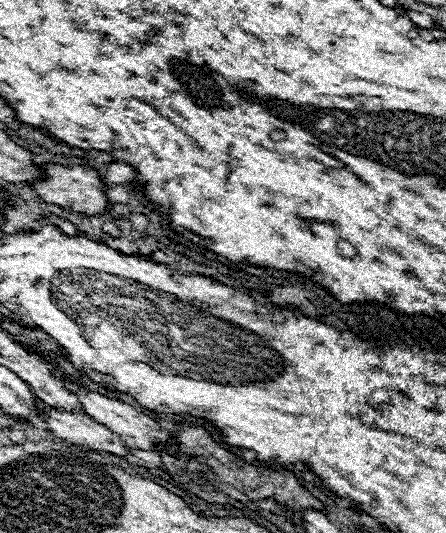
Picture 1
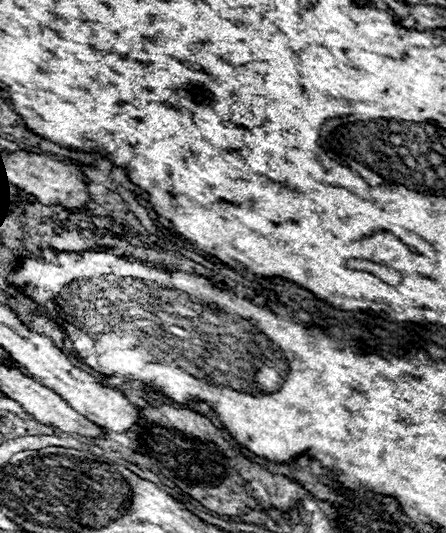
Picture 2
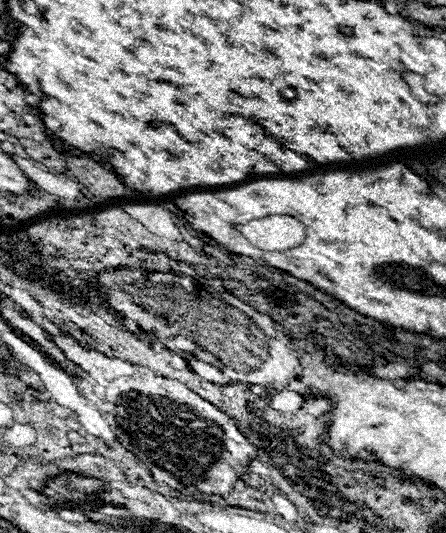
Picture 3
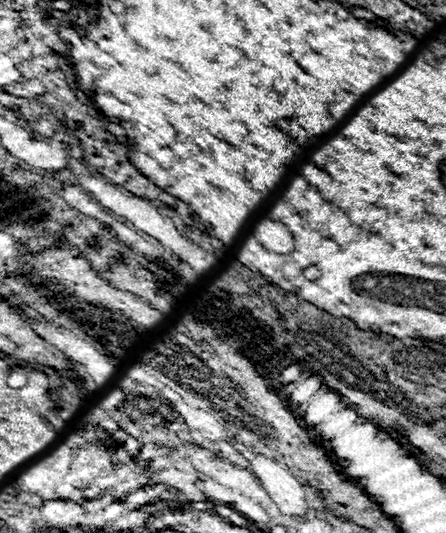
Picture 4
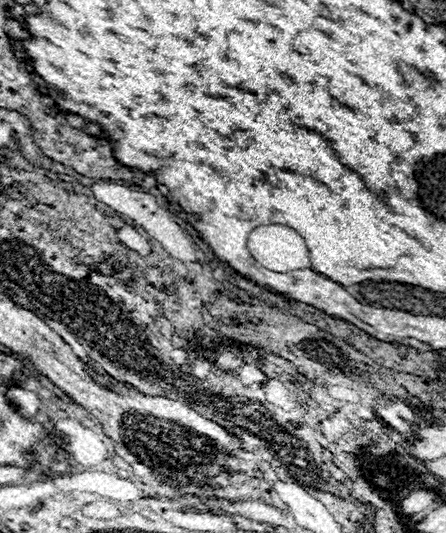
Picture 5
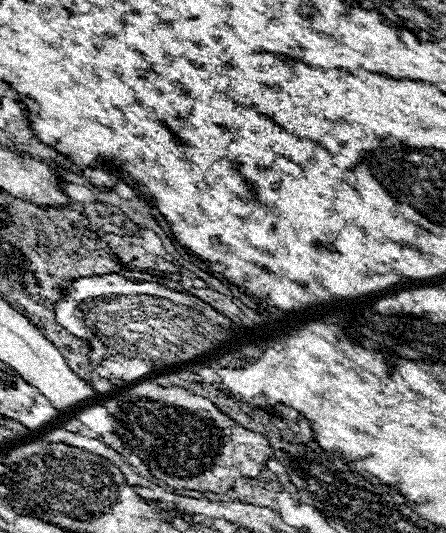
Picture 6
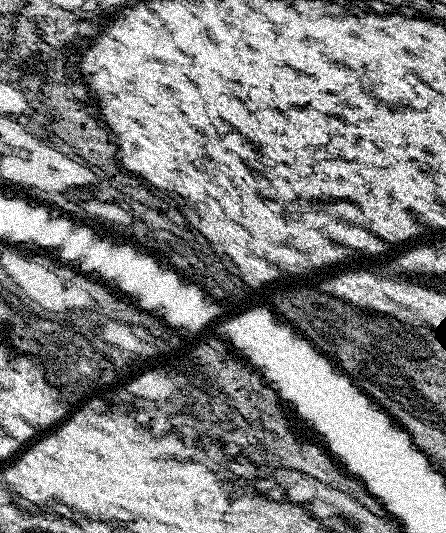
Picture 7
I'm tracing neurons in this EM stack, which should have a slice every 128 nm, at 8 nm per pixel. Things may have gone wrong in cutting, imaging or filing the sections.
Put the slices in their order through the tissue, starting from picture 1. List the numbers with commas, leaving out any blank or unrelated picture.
1, 2, 6, 3, 5, 4, 7

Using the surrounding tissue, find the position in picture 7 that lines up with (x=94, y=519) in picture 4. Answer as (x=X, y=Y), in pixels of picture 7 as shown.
(x=95, y=521)

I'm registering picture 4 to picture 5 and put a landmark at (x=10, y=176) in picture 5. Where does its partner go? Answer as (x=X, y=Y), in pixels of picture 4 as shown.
(x=24, y=180)

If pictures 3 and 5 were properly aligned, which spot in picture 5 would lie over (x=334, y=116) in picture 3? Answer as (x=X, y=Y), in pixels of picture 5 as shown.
(x=329, y=98)

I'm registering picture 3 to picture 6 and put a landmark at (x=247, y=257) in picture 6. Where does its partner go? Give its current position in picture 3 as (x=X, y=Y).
(x=233, y=221)

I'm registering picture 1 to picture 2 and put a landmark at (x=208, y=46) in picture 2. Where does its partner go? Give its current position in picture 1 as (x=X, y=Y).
(x=210, y=43)

